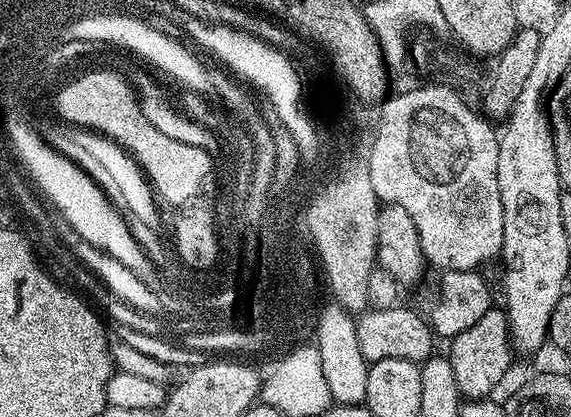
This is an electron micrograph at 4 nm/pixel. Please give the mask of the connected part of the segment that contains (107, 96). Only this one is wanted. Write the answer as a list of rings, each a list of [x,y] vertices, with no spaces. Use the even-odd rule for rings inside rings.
[[[89,69],[85,72],[75,85],[69,86],[61,93],[56,111],[75,126],[92,123],[92,127],[104,127],[108,135],[116,135],[120,143],[132,147],[132,151],[140,155],[144,167],[148,167],[152,179],[156,179],[155,194],[165,204],[168,204],[172,197],[185,195],[192,187],[196,187],[201,178],[214,171],[213,156],[191,141],[185,141],[176,135],[166,136],[156,129],[142,113],[140,100],[131,82],[125,76],[123,79],[112,71],[104,70],[108,69]]]

